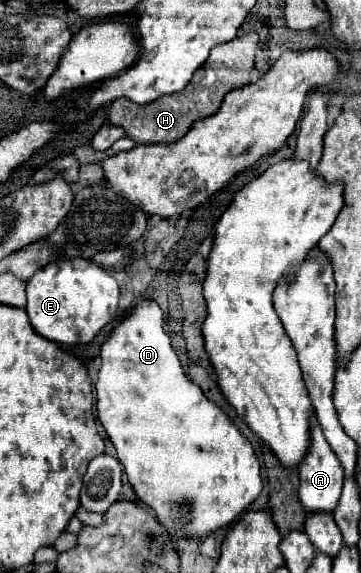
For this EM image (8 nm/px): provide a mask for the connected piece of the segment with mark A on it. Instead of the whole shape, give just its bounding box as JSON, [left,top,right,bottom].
[298,418,342,514]

